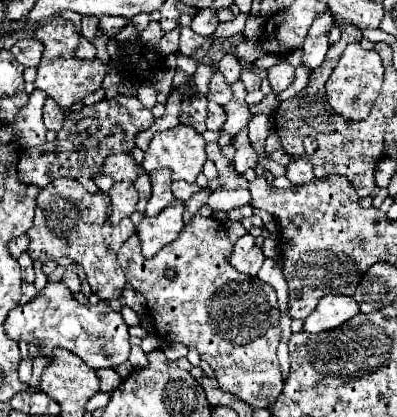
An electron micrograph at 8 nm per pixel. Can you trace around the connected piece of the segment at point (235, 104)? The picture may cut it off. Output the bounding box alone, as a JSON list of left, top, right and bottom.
[224,80,250,136]

